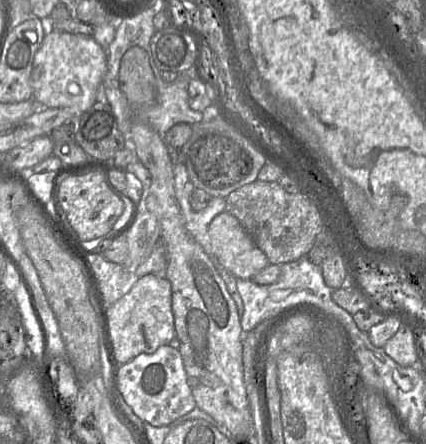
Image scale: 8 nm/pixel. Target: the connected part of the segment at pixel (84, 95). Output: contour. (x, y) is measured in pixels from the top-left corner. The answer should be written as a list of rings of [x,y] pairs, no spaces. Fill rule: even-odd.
[[[49,29],[34,56],[30,85],[41,108],[87,111],[96,101],[97,88],[107,71],[107,50],[93,36]]]

